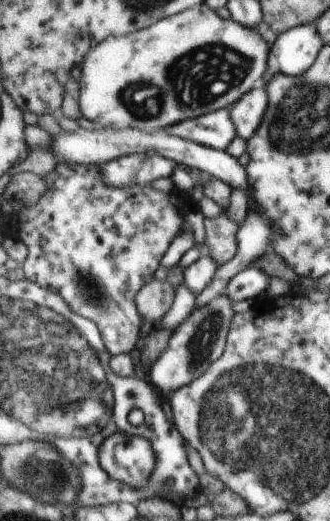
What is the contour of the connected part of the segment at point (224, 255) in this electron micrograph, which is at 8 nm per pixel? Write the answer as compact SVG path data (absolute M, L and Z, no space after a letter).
M221 216L216 219L205 218L204 227L208 251L219 265L234 258L239 248L237 223L228 216Z

